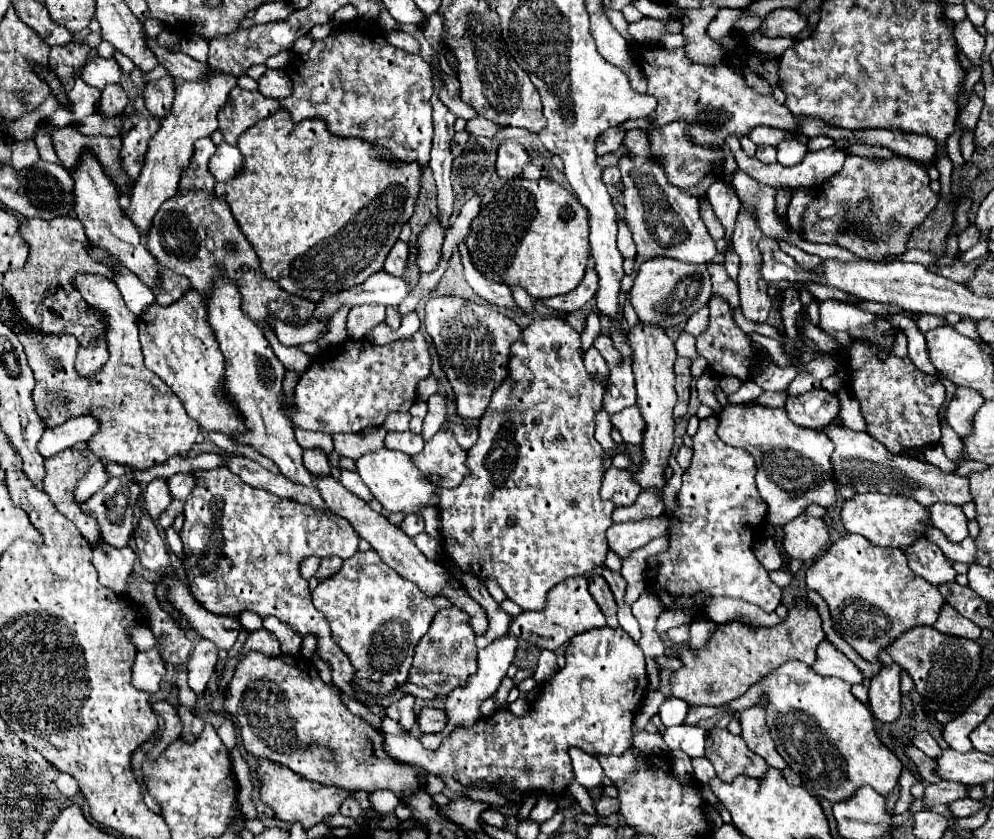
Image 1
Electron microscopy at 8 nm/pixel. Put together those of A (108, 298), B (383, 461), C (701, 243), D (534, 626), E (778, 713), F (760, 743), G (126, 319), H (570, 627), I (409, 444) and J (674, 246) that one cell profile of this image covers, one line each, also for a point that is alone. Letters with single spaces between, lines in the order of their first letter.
A G
B
C J
D H
E
F
I

